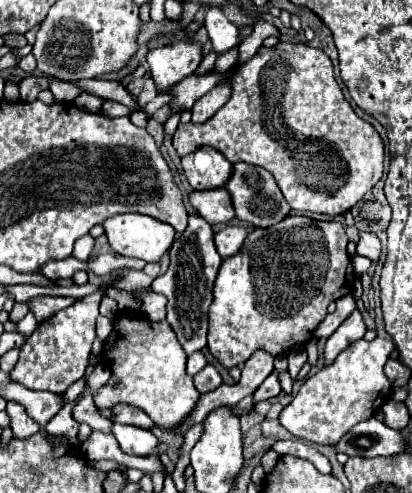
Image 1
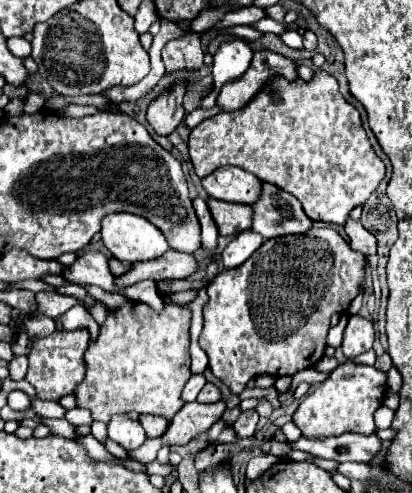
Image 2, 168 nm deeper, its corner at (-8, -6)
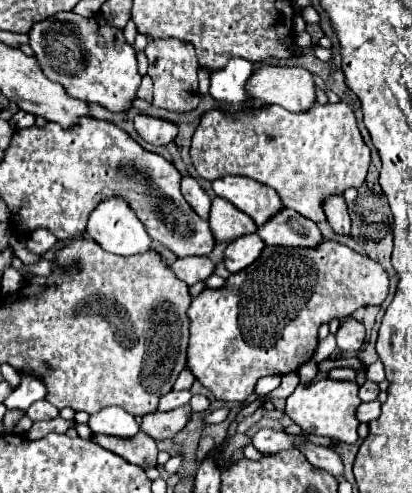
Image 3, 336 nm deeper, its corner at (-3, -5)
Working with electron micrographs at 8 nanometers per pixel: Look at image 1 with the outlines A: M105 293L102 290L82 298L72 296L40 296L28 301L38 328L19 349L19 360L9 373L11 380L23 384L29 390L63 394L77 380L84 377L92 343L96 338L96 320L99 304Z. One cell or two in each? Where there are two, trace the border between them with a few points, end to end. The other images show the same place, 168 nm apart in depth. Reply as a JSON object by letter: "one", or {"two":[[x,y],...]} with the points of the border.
{"A":{"two":[[79,299],[69,306],[59,309],[39,323]]}}

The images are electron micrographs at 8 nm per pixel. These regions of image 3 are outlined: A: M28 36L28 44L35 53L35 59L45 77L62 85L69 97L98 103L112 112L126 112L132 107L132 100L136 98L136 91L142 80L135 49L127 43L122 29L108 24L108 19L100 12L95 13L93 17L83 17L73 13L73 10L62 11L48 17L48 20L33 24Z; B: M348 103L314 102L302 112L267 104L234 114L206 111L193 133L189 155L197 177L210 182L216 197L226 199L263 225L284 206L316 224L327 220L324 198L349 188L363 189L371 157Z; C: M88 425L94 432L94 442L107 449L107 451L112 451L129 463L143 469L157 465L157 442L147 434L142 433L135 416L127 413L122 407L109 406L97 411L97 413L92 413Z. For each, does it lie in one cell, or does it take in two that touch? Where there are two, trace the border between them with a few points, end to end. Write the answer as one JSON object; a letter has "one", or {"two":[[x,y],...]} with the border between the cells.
{"A":"one","B":{"two":[[210,182],[216,177],[226,174],[249,176],[270,186],[284,205]]},"C":{"two":[[139,429],[133,436],[128,437],[102,433],[94,434]]}}

